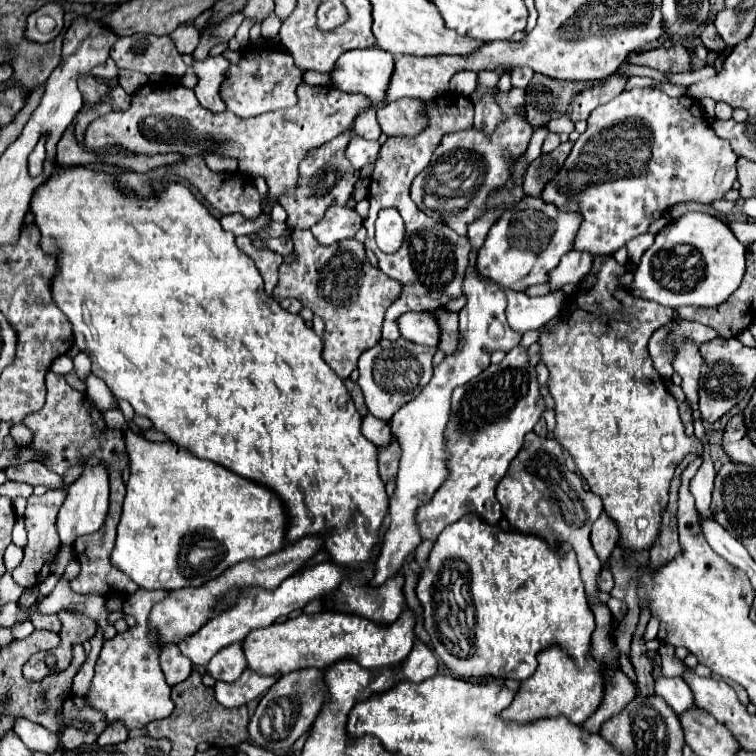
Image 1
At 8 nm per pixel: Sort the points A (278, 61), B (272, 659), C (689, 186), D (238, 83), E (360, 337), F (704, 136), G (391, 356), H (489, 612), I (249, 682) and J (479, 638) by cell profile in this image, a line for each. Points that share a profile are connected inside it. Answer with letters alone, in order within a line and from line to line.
A D
B
C F
E
G
H J
I

